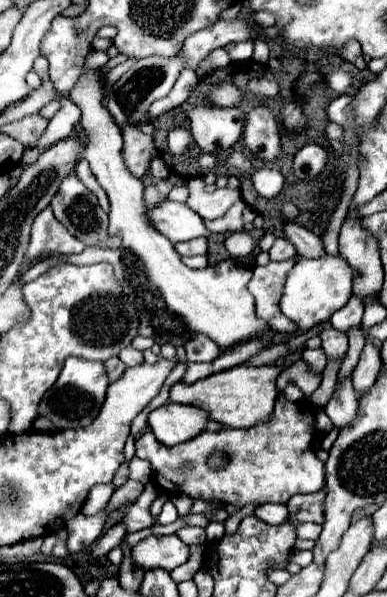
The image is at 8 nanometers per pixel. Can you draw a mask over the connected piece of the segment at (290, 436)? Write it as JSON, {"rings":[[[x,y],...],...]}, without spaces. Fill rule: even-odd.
{"rings":[[[282,395],[276,401],[272,419],[266,423],[250,429],[204,431],[198,437],[174,447],[162,445],[152,431],[146,431],[136,439],[136,455],[150,461],[156,483],[166,485],[162,489],[170,495],[186,493],[192,499],[220,501],[240,507],[248,503],[286,503],[288,497],[320,491],[326,483],[324,463],[318,461],[314,449],[316,413],[316,407],[290,403]],[[214,449],[222,449],[230,455],[226,469],[214,471],[206,465],[206,457]]]}

